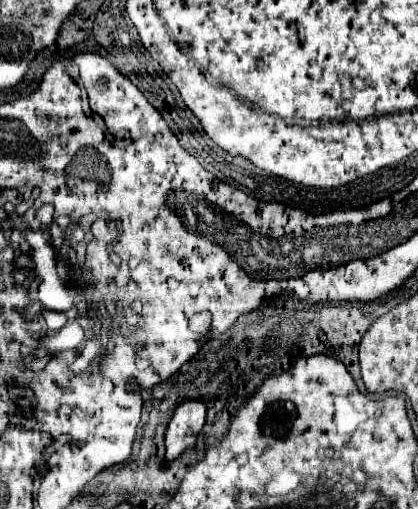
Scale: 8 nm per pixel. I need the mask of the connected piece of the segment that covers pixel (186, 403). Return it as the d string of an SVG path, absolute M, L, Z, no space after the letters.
M182 400L166 428L166 458L174 460L180 452L196 442L206 420L206 406L200 400Z

